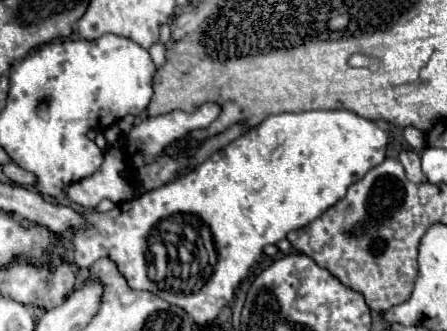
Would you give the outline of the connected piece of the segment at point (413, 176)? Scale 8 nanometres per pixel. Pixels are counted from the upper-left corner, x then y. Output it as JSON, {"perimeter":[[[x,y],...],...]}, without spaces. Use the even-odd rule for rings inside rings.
{"perimeter":[[[403,150],[399,152],[399,162],[403,164],[405,172],[407,172],[407,178],[415,184],[419,182],[425,182],[425,174],[421,172],[421,160],[419,160],[419,154],[413,152],[413,150]]]}

